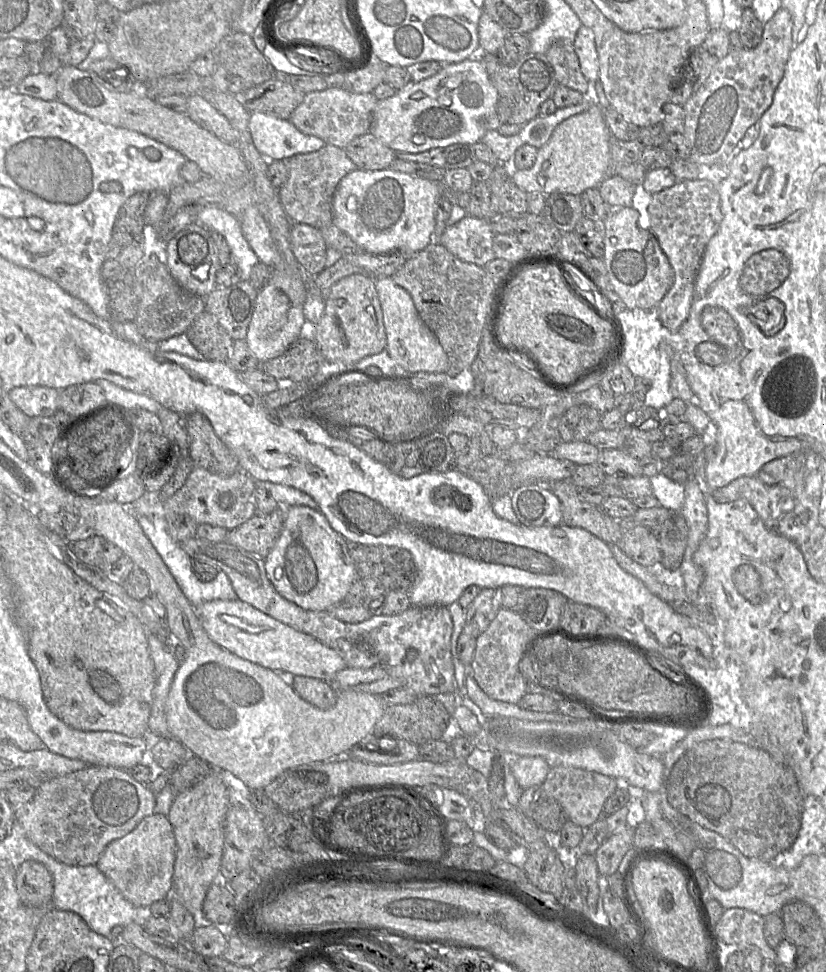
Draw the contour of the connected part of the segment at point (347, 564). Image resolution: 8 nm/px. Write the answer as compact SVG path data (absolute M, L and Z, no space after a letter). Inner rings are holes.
M306 506L285 508L282 532L264 559L266 574L285 599L310 611L328 611L344 601L357 578L347 540L330 525L325 515Z

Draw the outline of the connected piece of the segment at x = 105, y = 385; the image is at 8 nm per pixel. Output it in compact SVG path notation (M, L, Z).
M99 379L95 382L103 388L106 396L106 403L114 403L125 410L142 408L158 414L163 407L149 395L127 390L105 379Z

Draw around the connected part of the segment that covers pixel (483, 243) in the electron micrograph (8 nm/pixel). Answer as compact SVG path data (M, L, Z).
M466 215L455 224L446 226L439 238L439 243L458 259L484 267L488 262L496 258L493 251L494 235L495 233L486 220Z

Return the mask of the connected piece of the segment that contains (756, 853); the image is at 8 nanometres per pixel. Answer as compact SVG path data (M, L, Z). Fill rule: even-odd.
M729 739L703 741L686 751L674 764L668 775L666 781L666 794L669 803L678 812L685 815L693 822L696 822L703 828L720 834L727 841L733 844L744 856L748 858L756 858L764 862L774 861L780 853L790 848L795 842L801 827L804 794L793 770L787 764L776 761L768 752L760 748L752 747Z

